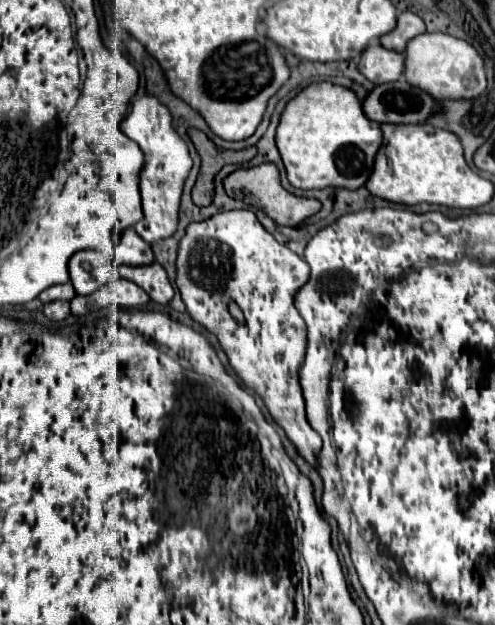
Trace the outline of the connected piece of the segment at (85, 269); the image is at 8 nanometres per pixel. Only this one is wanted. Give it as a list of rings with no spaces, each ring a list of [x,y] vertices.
[[[77,251],[69,259],[69,277],[77,295],[89,295],[97,287],[105,285],[115,271],[111,259],[105,259],[99,251]]]

